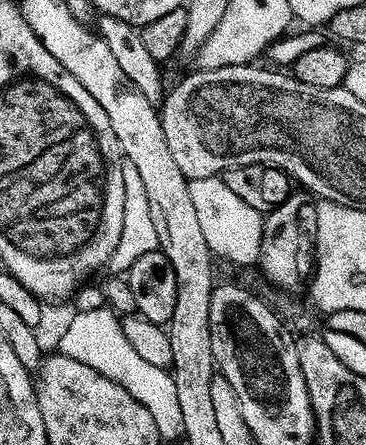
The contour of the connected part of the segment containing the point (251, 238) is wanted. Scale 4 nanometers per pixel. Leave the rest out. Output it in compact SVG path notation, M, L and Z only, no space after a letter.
M204 177L189 180L192 205L196 207L196 218L200 221L200 230L209 242L209 248L215 256L231 259L234 263L257 264L262 248L263 212L252 209L248 201L240 201L232 193L229 182L222 177Z

